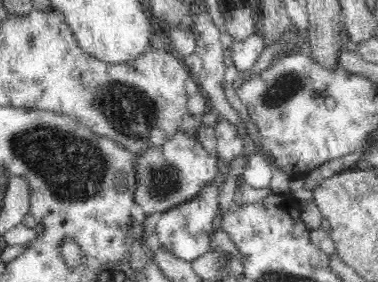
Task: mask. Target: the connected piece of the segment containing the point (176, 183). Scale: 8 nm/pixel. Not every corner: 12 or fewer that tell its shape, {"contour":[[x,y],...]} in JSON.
{"contour":[[173,131],[133,154],[146,215],[202,195],[217,156]]}

